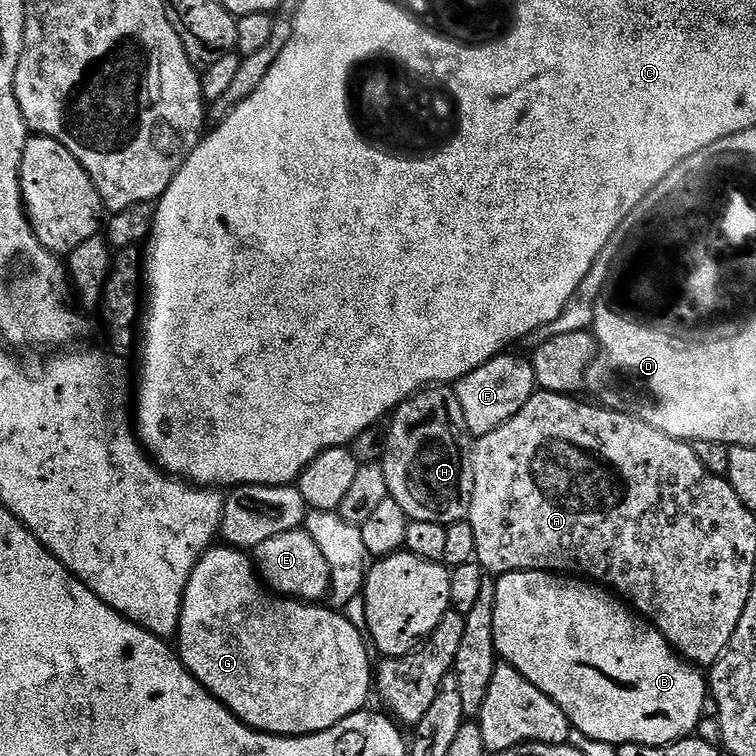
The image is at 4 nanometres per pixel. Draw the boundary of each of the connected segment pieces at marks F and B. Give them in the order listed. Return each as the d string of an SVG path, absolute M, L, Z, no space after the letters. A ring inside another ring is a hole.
M512 354L495 356L490 362L478 366L478 370L455 381L454 391L462 405L462 418L466 418L468 434L473 438L498 430L498 426L514 418L514 414L518 414L518 410L522 410L522 406L526 406L528 399L538 390L531 359L508 355Z
M508 572L508 573L507 573L507 574L506 574L506 575L504 575L504 576L501 576L501 577L499 577L499 579L497 579L497 580L496 580L496 605L495 605L495 606L494 606L494 642L495 642L495 643L496 643L496 651L497 651L497 653L498 653L498 656L499 656L499 659L500 659L500 660L501 660L501 661L503 661L503 663L505 663L505 664L509 664L509 665L510 665L510 666L514 666L514 670L518 670L518 674L522 674L522 678L526 678L526 679L527 679L527 680L529 680L529 681L530 681L530 682L531 682L531 683L532 683L532 684L533 684L533 685L534 685L534 686L538 686L538 690L542 690L542 694L546 694L546 695L547 695L547 696L548 696L548 697L550 697L550 699L552 699L552 700L553 700L553 702L554 702L554 703L556 703L556 704L557 704L557 706L558 706L558 707L560 707L560 709L561 709L561 710L562 710L562 711L563 711L563 712L565 712L565 714L566 714L566 715L567 715L567 716L568 716L568 721L569 721L569 722L570 722L570 723L571 723L571 724L572 724L572 727L573 727L573 729L575 729L575 731L577 731L577 732L581 732L581 733L582 733L582 734L586 734L586 735L587 735L587 736L589 736L589 737L590 737L590 738L598 738L598 739L599 739L599 740L601 740L601 741L602 741L602 742L610 742L610 743L611 743L611 744L615 744L615 745L617 745L617 746L619 746L619 745L622 745L622 744L645 744L645 745L646 745L646 746L658 746L658 747L659 747L659 748L661 748L661 747L662 747L662 745L664 745L664 744L672 744L672 743L673 743L673 742L675 742L675 740L683 740L683 739L685 739L685 738L688 738L688 737L691 737L691 736L692 736L692 735L693 735L693 733L695 733L695 732L692 732L692 731L694 731L694 730L695 730L695 728L696 728L696 727L698 727L698 726L699 726L699 724L700 724L700 715L702 715L702 714L703 714L703 712L704 712L704 700L705 700L705 704L706 704L706 697L707 697L707 696L708 696L708 695L709 695L709 691L708 691L708 686L707 686L707 683L706 683L706 676L705 676L705 673L704 673L704 672L703 672L703 671L701 671L701 669L700 669L700 668L699 668L699 667L696 667L696 666L693 666L693 665L692 665L692 664L691 664L691 663L689 663L689 661L687 661L687 660L685 660L685 659L683 659L683 658L681 658L681 657L680 657L680 656L679 656L679 655L678 655L678 653L677 653L677 651L676 651L676 649L675 649L675 648L673 648L673 647L672 647L672 645L671 645L671 644L669 644L669 642L668 642L668 639L666 639L666 638L665 638L665 636L664 636L664 635L662 635L662 634L661 634L661 633L660 633L660 631L659 631L659 630L658 630L658 629L657 629L657 628L654 628L654 627L652 627L652 625L651 625L651 624L649 624L649 623L648 623L648 621L647 621L647 620L645 620L645 619L643 619L643 618L641 618L641 617L640 617L640 616L639 616L639 615L637 615L637 613L636 613L636 612L635 612L635 611L633 611L633 609L632 609L632 608L631 608L631 607L629 607L629 605L628 605L628 604L627 604L627 603L625 603L625 601L624 601L624 600L623 600L623 599L620 599L620 598L617 598L617 597L616 597L616 596L615 596L615 595L613 595L613 593L612 593L612 592L611 592L611 591L609 591L609 589L607 589L607 588L605 588L605 587L603 587L603 586L601 586L601 585L599 585L599 584L597 584L597 583L595 583L595 582L589 582L589 581L588 581L588 580L587 580L587 579L584 579L584 578L573 578L573 577L572 577L572 576L571 576L571 575L568 575L568 574L557 574L557 573L554 573L554 572Z

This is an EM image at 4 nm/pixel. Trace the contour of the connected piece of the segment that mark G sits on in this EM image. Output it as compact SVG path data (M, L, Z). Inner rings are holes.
M213 546L201 556L190 574L190 582L184 591L184 605L180 615L180 630L178 655L180 661L188 668L188 673L194 677L211 696L216 696L249 728L257 732L269 732L272 736L313 736L315 732L330 730L338 722L361 711L368 700L368 695L374 692L374 663L366 656L364 645L365 633L359 632L345 618L343 611L321 606L316 602L305 602L295 598L277 598L266 590L254 563L253 557L247 551L227 546Z

